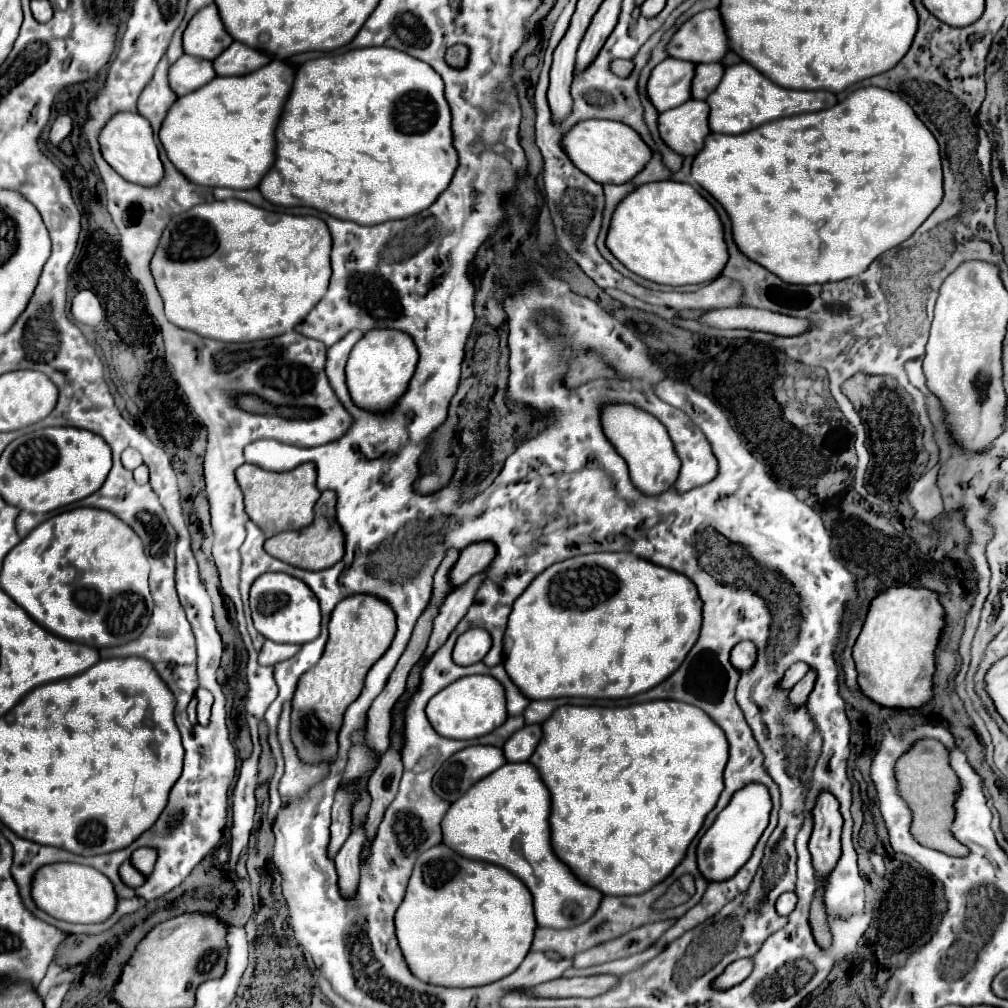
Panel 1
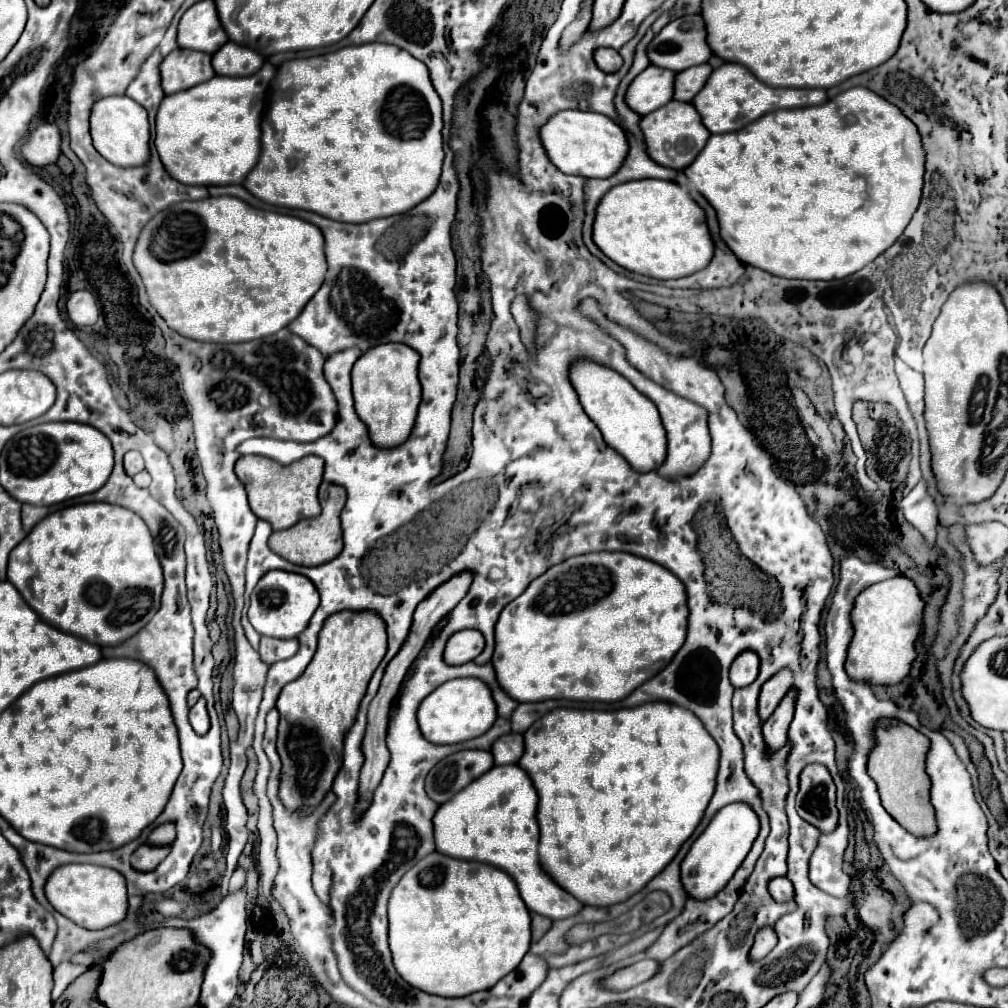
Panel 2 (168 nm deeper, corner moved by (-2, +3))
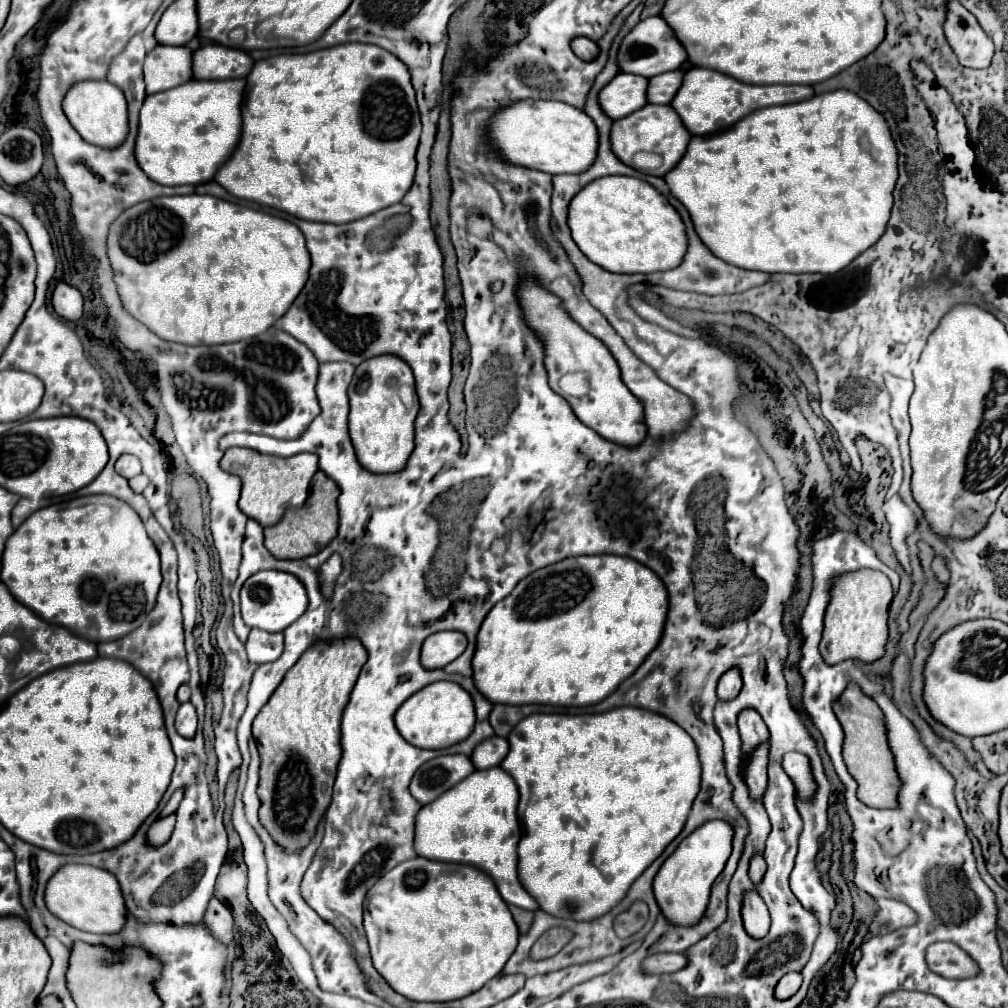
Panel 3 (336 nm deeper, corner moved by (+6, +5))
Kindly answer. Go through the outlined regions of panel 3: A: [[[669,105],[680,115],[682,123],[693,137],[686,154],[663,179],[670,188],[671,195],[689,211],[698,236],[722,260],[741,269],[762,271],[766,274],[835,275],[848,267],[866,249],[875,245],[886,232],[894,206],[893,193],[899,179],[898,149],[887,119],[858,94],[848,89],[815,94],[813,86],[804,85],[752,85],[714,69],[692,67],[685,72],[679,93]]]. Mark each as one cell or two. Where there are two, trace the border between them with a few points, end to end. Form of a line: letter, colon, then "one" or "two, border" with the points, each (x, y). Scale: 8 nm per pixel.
A: two, border (814, 93), (809, 98), (796, 102), (758, 107), (729, 127), (714, 133), (693, 136)

